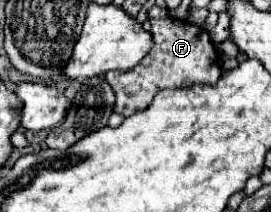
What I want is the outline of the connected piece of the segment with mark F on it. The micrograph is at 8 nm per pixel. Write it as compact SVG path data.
M165 17L165 19L151 19L151 33L153 33L153 49L141 63L129 71L109 71L107 83L111 83L117 101L115 113L131 117L137 111L143 111L153 101L155 93L161 89L181 89L191 87L197 83L215 85L221 77L221 67L217 59L217 51L209 33L203 27L197 27L189 21Z

